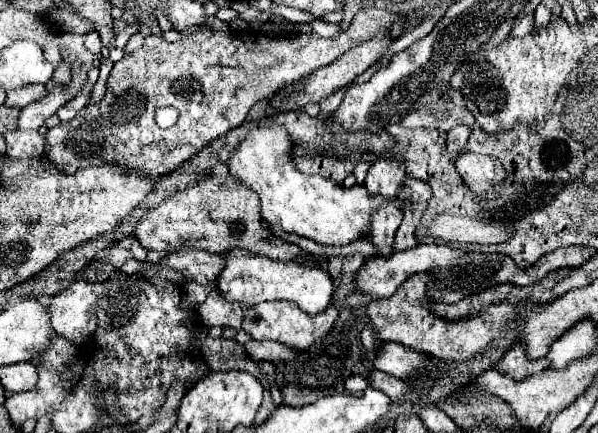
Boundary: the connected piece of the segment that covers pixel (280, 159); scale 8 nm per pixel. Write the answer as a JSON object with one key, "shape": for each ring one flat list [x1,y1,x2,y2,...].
{"shape":[[262,123,244,139,228,163,230,175,242,181,260,197,262,219,270,225,280,225,288,233,308,237,320,245,348,245,370,235,370,215,386,201,380,195,370,195,364,185,350,189,336,185,322,175,304,175,292,165,290,137,274,123]]}

